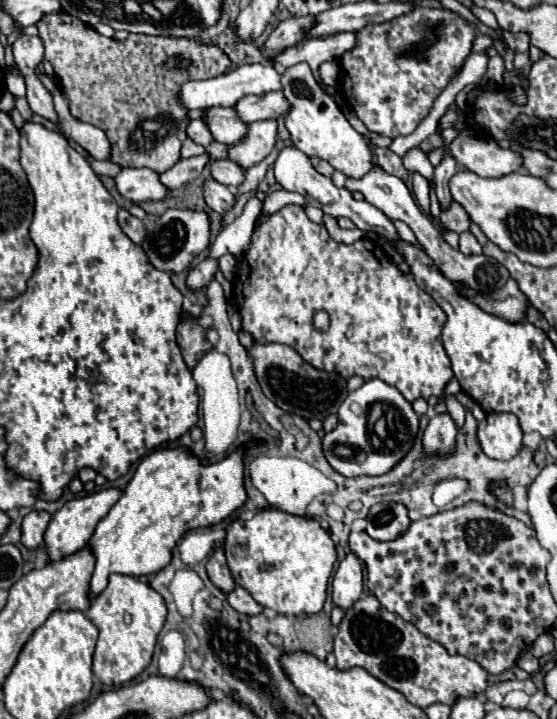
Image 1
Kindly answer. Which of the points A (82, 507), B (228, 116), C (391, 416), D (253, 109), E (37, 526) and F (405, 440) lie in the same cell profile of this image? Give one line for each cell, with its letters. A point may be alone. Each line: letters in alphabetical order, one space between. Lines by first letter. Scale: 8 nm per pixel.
A
B
C F
D
E

